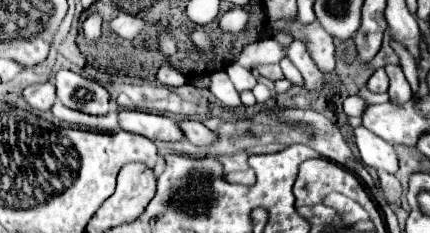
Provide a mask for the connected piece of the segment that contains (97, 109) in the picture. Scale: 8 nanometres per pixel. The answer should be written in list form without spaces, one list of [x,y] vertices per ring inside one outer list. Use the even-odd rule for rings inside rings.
[[[58,70],[54,74],[56,98],[72,110],[102,116],[108,112],[108,92],[94,80],[86,80],[70,70]]]

